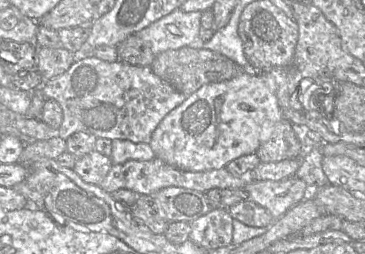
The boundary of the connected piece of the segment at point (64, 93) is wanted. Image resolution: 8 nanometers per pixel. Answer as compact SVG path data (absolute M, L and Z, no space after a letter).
M95 56L76 58L65 73L44 81L41 92L45 99L57 101L62 108L63 121L57 129L57 135L65 141L76 132L86 132L97 138L121 139L148 144L154 130L163 118L188 97L155 75L150 66L133 66L119 59L115 62L106 62Z

